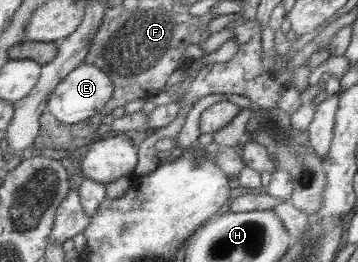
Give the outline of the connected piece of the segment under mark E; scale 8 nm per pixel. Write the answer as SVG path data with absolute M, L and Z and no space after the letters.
M81 62L53 87L53 91L47 97L46 112L59 123L73 125L100 112L111 98L111 92L113 92L111 79L98 66Z

